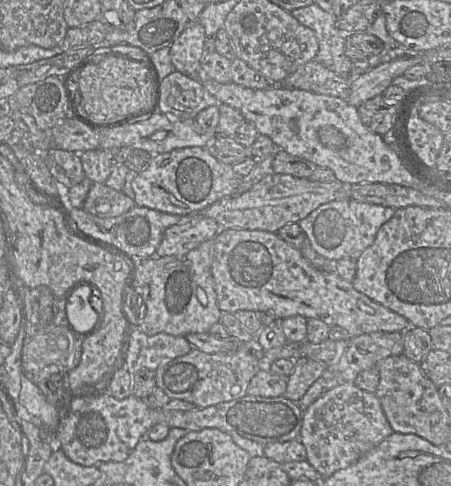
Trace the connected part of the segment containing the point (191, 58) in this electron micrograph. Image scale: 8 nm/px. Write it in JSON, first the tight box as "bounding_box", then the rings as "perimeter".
{"bounding_box":[170,21,206,77],"perimeter":[[[199,21],[188,26],[170,46],[174,68],[189,77],[197,77],[204,57],[206,35]]]}

